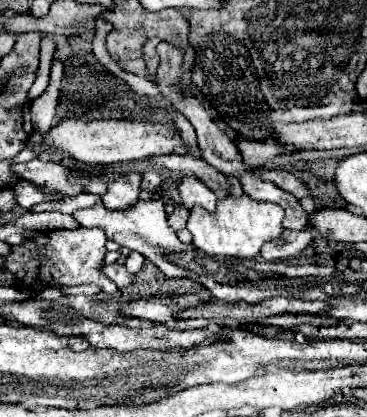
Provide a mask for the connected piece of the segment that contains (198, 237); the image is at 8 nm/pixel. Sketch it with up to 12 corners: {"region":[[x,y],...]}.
{"region":[[248,194],[192,208],[192,244],[254,258],[282,234],[284,210]]}

